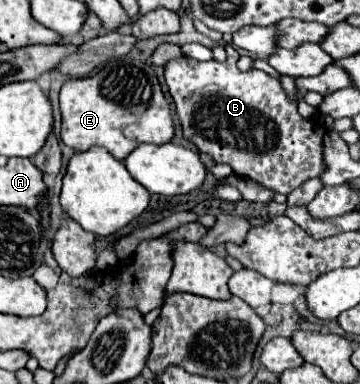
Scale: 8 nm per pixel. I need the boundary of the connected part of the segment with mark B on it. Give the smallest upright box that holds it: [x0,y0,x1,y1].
[164,46,324,194]

